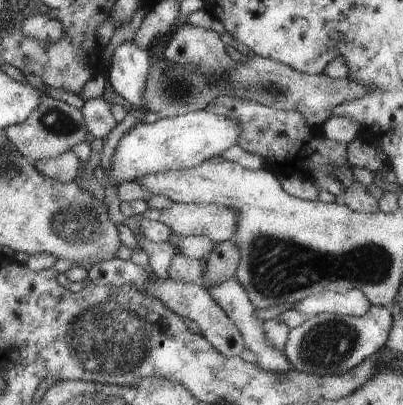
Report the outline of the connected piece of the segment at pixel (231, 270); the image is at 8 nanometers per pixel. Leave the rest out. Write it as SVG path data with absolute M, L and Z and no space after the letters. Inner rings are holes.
M233 241L215 243L215 248L207 257L206 268L199 284L207 290L217 283L231 279L240 263L241 253Z

